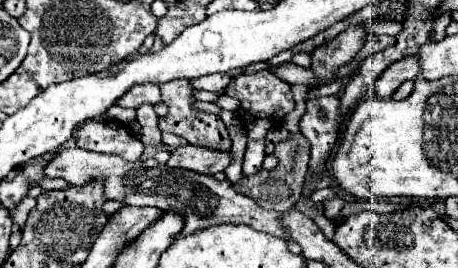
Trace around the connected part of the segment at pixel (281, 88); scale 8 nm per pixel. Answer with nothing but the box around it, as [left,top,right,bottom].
[226,71,296,175]

